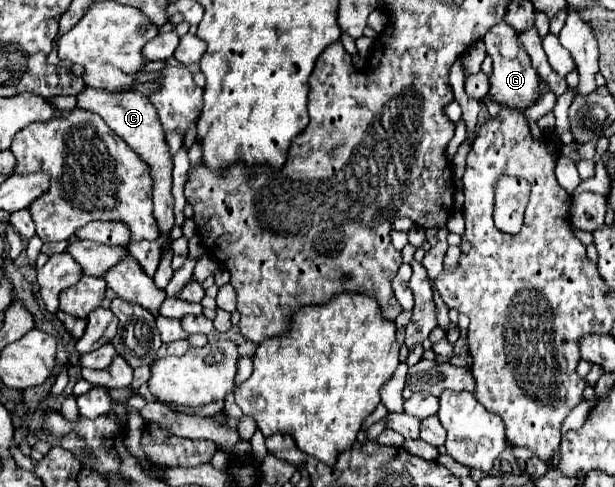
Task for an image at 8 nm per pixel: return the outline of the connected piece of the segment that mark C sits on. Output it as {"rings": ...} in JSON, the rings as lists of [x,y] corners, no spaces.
{"rings":[[[84,87],[78,93],[78,107],[88,109],[98,113],[112,131],[116,131],[116,135],[120,135],[138,155],[146,157],[144,161],[150,165],[152,175],[154,175],[154,217],[160,229],[160,237],[168,235],[168,231],[172,231],[174,227],[174,197],[170,193],[172,189],[172,159],[168,153],[168,145],[164,139],[164,131],[158,123],[158,115],[156,115],[156,107],[142,95],[136,91],[106,91],[106,89],[94,89],[94,87]]]}

